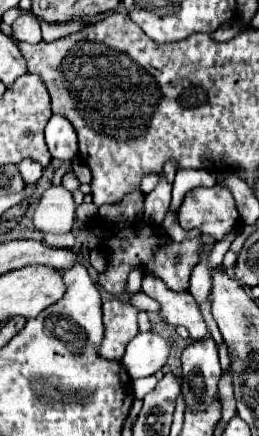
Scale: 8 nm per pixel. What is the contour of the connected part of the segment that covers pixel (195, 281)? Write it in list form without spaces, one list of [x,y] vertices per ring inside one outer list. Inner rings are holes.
[[[241,228],[240,231],[232,231],[222,240],[218,241],[211,253],[204,257],[199,264],[197,264],[197,267],[193,269],[193,273],[191,273],[191,287],[189,287],[189,291],[191,291],[191,295],[195,297],[199,309],[201,309],[201,313],[203,313],[203,317],[205,317],[205,323],[207,323],[207,327],[209,327],[209,333],[211,333],[211,337],[217,341],[217,345],[221,345],[221,333],[219,333],[217,323],[215,323],[215,319],[213,319],[213,315],[211,315],[211,303],[207,301],[212,287],[212,269],[222,268],[222,260],[225,254],[229,251],[231,243],[242,231],[243,229]]]

